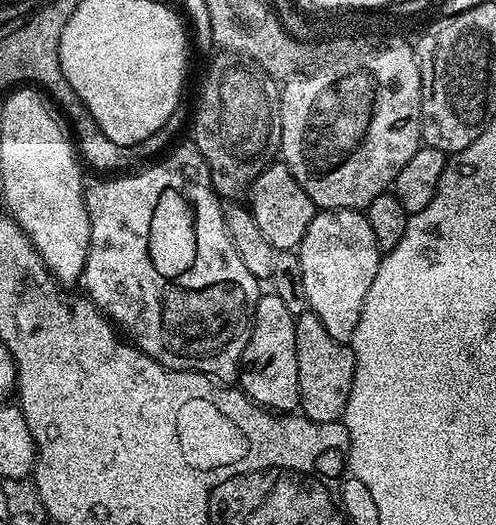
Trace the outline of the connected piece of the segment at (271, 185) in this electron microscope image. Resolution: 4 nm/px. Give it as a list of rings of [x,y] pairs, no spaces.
[[[274,161],[253,182],[247,192],[247,209],[255,217],[255,225],[259,225],[259,233],[271,244],[274,252],[291,251],[300,248],[303,237],[307,233],[307,225],[311,225],[315,208],[311,197],[295,181],[295,177],[284,162]]]

